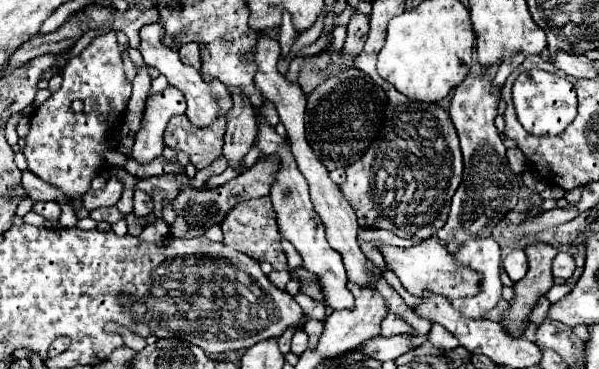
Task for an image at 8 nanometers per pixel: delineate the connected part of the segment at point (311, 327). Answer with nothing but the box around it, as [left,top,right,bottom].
[305,319,323,349]

